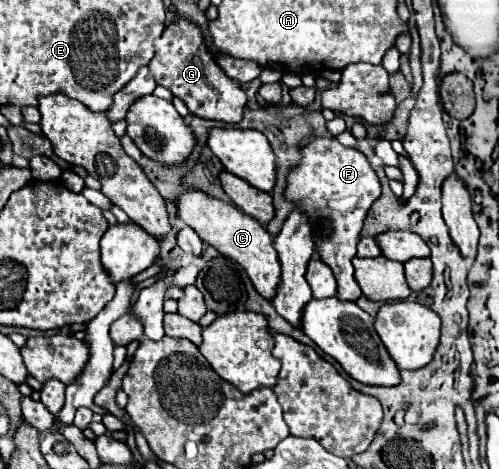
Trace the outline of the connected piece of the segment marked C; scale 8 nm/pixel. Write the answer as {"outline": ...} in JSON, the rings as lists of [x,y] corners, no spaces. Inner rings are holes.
{"outline":[[[183,189],[183,195],[175,203],[175,209],[179,219],[191,225],[191,229],[201,237],[203,243],[213,245],[217,251],[235,259],[247,271],[261,297],[271,301],[277,295],[277,287],[281,283],[281,265],[273,247],[273,237],[259,225],[259,221],[245,215],[235,205],[209,197],[199,189]]]}

